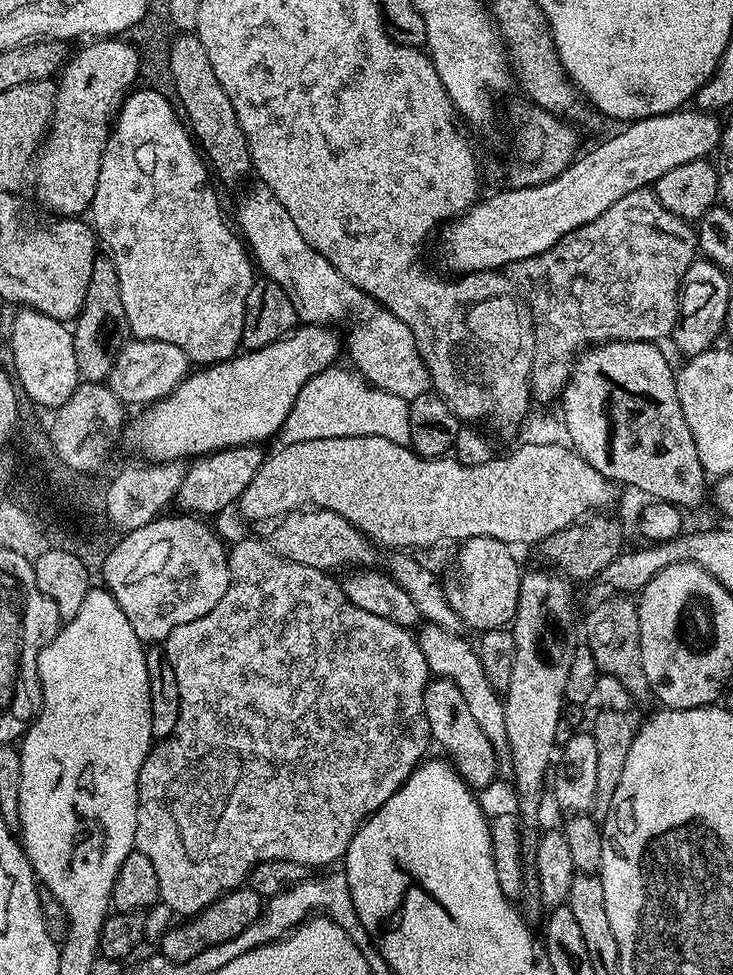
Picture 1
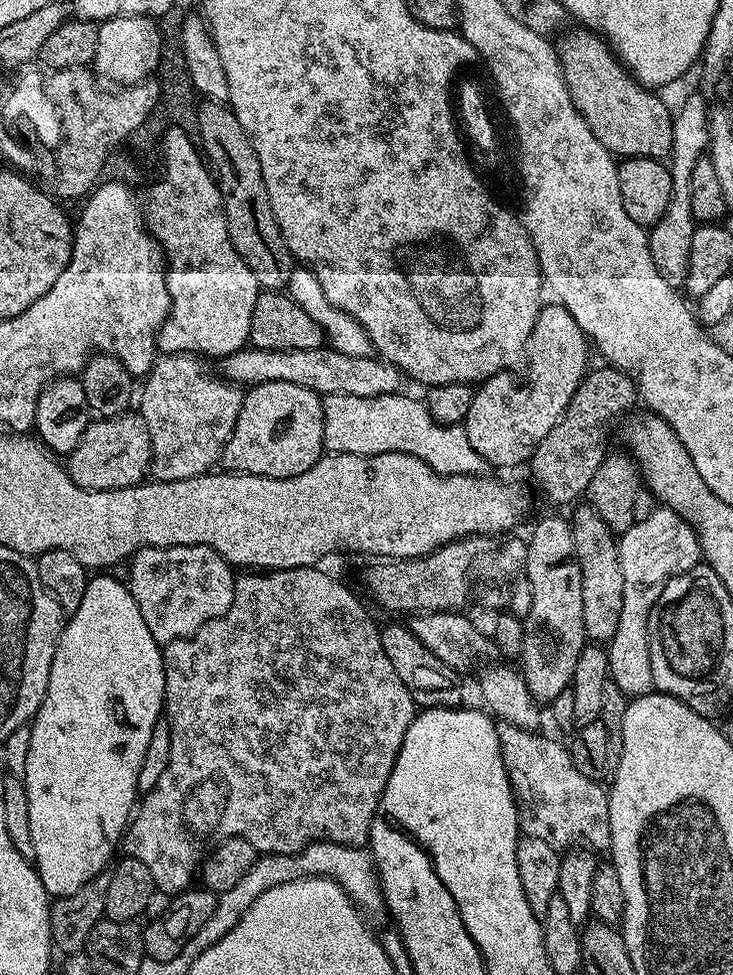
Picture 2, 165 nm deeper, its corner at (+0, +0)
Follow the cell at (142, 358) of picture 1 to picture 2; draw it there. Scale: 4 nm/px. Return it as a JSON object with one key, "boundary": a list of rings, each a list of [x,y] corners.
{"boundary":[[[245,346],[239,352],[223,357],[219,364],[223,379],[237,386],[262,382],[294,382],[294,386],[306,386],[306,390],[314,390],[322,398],[334,394],[354,394],[354,398],[394,396],[406,383],[404,373],[386,360],[375,355],[354,358],[331,346],[310,350],[262,350]]]}

